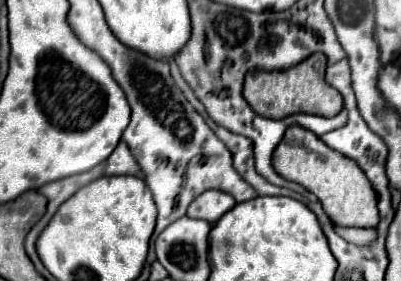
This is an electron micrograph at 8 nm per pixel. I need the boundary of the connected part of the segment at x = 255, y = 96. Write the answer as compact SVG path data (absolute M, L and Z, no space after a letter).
M313 53L297 67L285 71L271 71L271 73L249 71L245 77L243 97L257 115L267 119L285 119L295 113L335 117L345 107L345 103L343 95L325 81L325 69L327 69L327 57L323 53Z

